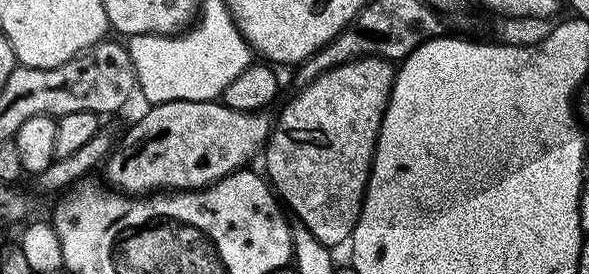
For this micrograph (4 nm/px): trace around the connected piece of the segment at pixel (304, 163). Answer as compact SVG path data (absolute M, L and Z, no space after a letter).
M360 57L357 61L347 61L345 65L334 67L326 71L318 79L314 79L299 90L300 94L285 107L280 113L280 118L275 118L272 132L266 146L268 153L268 173L266 177L274 186L275 192L282 198L283 204L289 210L292 209L293 216L303 221L304 226L324 246L336 249L351 238L353 227L360 218L361 207L364 205L364 195L368 188L368 179L372 169L373 155L376 153L376 136L380 133L381 121L384 118L385 108L388 106L388 97L392 94L392 79L394 76L394 65L391 61L385 61L382 57Z

